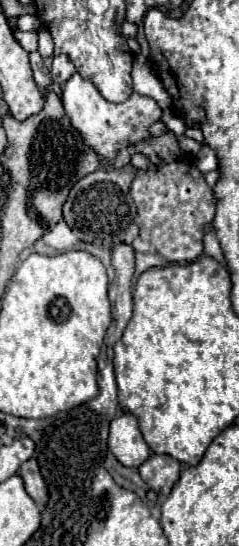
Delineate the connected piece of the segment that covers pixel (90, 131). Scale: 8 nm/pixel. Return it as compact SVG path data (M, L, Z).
M73 74L65 84L63 84L63 106L67 116L71 118L71 124L81 132L85 138L85 144L89 144L101 158L103 158L103 168L111 168L109 160L117 156L117 152L133 142L139 142L143 138L149 138L149 126L161 118L161 108L155 104L153 98L141 96L133 92L129 99L120 104L111 104L99 96L99 90L91 80L81 78L79 74Z

